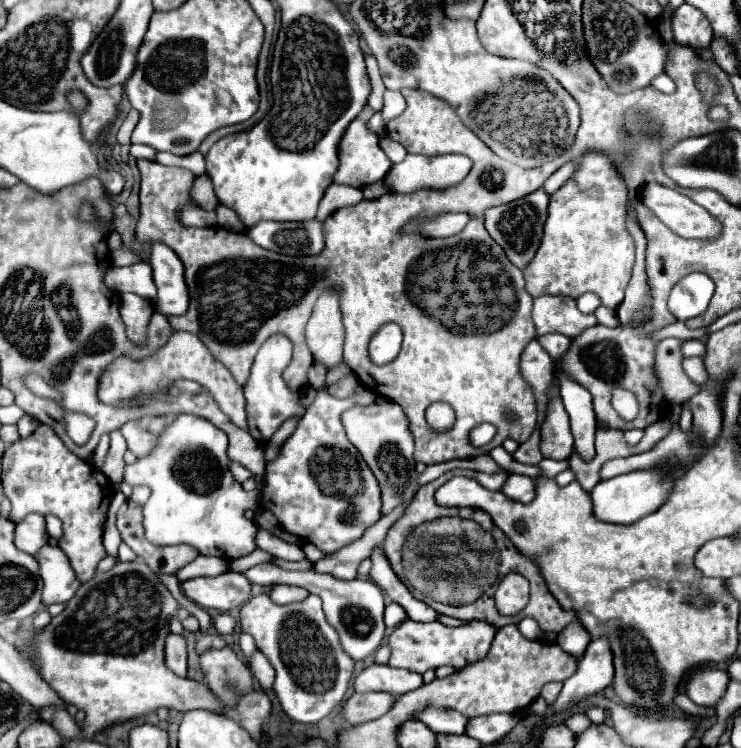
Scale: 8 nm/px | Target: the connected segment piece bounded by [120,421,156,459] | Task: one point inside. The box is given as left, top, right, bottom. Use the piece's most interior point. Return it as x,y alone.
140,442

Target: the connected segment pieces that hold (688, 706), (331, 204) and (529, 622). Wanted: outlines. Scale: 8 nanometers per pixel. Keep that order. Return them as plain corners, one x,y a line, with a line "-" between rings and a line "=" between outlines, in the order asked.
681,692
676,696
674,704
684,713
694,716
710,717
715,714
715,710
713,708
695,704
684,692
=
332,183
318,207
318,219
324,221
328,215
332,215
340,207
350,207
358,205
363,200
363,191
361,188
350,187
350,185
336,185
=
526,617
526,619
522,619
520,623
518,623
518,629
520,629
520,633
524,633
528,639
542,639
542,629
538,627
538,623
534,621
534,619
530,619
530,617

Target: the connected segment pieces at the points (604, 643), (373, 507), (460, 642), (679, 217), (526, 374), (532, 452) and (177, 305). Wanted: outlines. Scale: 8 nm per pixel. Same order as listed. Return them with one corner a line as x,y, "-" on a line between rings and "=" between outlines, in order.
596,637
586,647
584,655
580,657
578,669
572,677
564,681
564,689
558,701
548,707
550,713
560,713
570,707
570,701
588,697
592,693
602,693
614,677
612,665
612,649
608,637
=
358,385
354,395
346,397
346,399
336,399
336,397
328,395
324,389
320,389
316,395
316,401
302,415
296,431
280,445
278,457
274,461
266,463
260,505
264,509
268,509
288,533
294,533
294,535
314,543
324,553
334,553
334,551
350,545
352,541
360,539
364,535
364,531
370,525
374,525
382,515
380,485
378,485
376,477
372,475
368,463
358,453
358,449
348,441
344,427
340,423
340,413
352,405
366,405
368,393
370,391
364,385
=
408,619
400,627
396,627
388,639
388,645
392,647
392,657
388,663
390,667
402,667
402,669
416,671
416,673
424,673
426,669
436,669
440,665
452,665
456,669
462,669
464,663
474,663
488,653
494,641
494,635
496,635
496,627
492,627
486,621
478,621
478,619
466,625
460,625
460,627
446,627
438,621
416,623
=
648,183
642,189
642,203
676,235
686,239
716,239
722,223
714,219
704,207
696,205
676,189
660,183
=
530,341
520,359
520,375
532,387
538,407
538,425
544,421
546,389
552,379
552,357
540,347
538,341
=
536,425
534,433
530,435
530,439
528,439
528,441
524,441
524,443
522,443
522,445
516,449
516,453
514,453
514,459
516,459
518,463
536,465
536,463
542,459
542,455
540,455
540,449
538,449
538,443
540,443
540,427
=
154,243
150,265
154,273
154,283
158,287
158,297
154,303
156,311
160,311
162,315
184,315
188,311
190,297
184,283
184,267
178,255
170,247

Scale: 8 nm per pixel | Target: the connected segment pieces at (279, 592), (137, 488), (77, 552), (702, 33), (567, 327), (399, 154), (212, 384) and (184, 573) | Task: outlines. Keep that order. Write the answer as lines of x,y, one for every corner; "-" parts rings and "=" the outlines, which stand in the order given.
274,585
272,591
270,591
270,599
278,605
300,601
300,599
306,599
306,597
308,597
308,591
302,589
302,587
294,587
294,585
=
134,485
132,487
132,501
136,501
138,505
144,505
146,501
148,501
148,497
150,497
150,489
146,487
146,485
=
40,425
30,437
6,447
2,457
2,487
12,503
12,521
24,519
28,513
56,515
62,521
64,535
58,541
60,549
70,557
82,583
90,581
96,573
96,565
106,557
102,533
114,495
112,483
102,471
68,451
52,427
=
684,3
676,9
676,13
672,15
672,33
674,33
674,41
680,45
688,45
688,47
708,47
708,43
712,41
712,27
708,23
708,19
702,15
702,11
698,11
696,7
=
550,295
534,299
532,317
536,325
536,335
564,333
568,337
576,337
584,327
592,327
598,323
595,315
580,313
576,309
576,301
=
382,137
382,139
380,139
380,147
386,151
386,155
390,157
390,161
392,161
394,165
396,165
396,163
402,163
402,161
406,159
406,155
408,155
400,143
396,143
396,141
388,139
388,137
=
186,331
172,333
168,343
162,345
154,355
150,355
146,359
136,361
136,359
130,359
128,355
116,357
100,375
98,399
116,409
134,407
134,405
140,405
140,401
138,401
140,397
144,397
146,401
152,401
152,397
156,393
168,393
168,389
180,379
196,381
204,389
208,389
212,393
214,401
218,403
220,411
226,413
236,427
248,431
246,399
242,395
242,389
236,385
228,367
222,365
218,359
214,359
212,353
208,351
208,347
204,343
200,343
200,339
196,335
186,333
=
198,555
196,561
188,563
188,567
180,569
176,573
178,581
188,581
194,577
204,577
204,575
220,575
230,571
230,561
224,557
208,557
208,555

